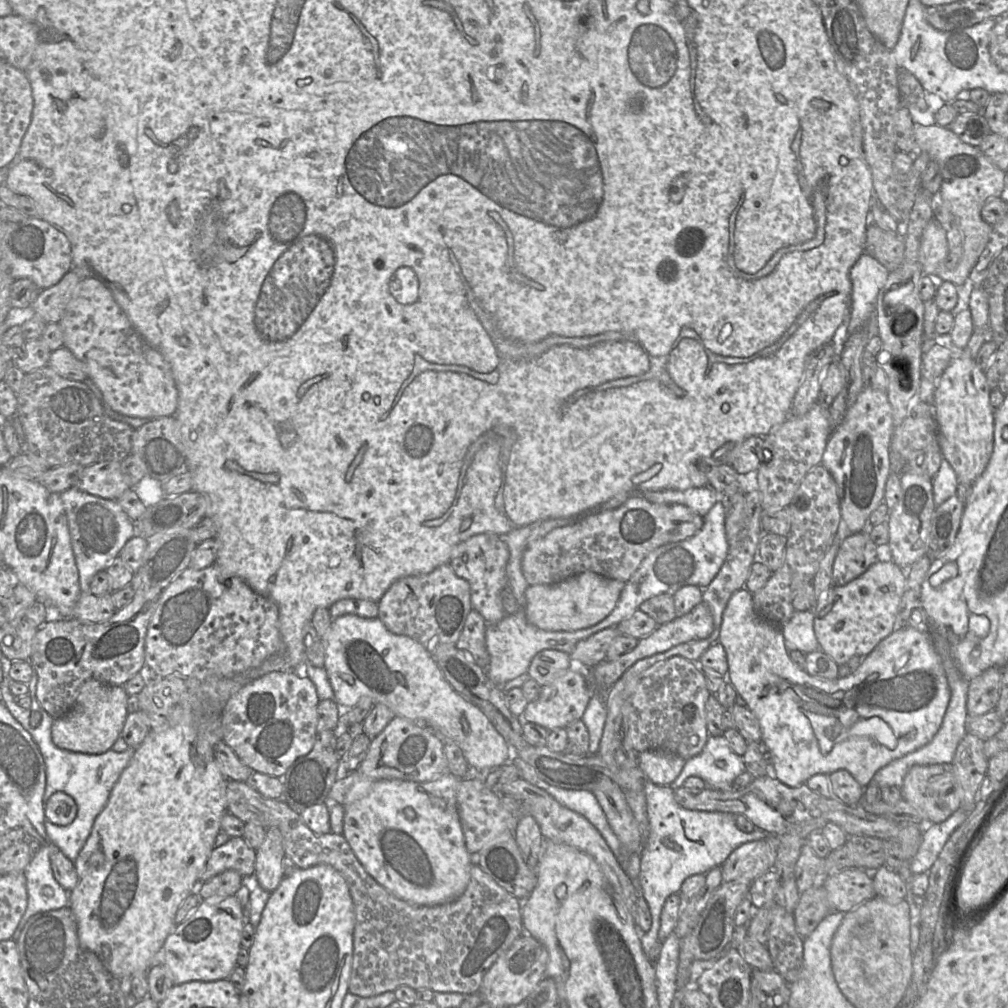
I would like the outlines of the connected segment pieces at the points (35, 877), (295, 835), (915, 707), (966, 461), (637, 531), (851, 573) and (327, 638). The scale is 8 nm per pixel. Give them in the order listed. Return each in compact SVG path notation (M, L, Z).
M46 846L33 854L23 871L27 888L27 907L11 939L17 941L28 919L39 913L69 906L69 892L55 879Z
M228 780L226 799L227 812L237 816L244 823L257 823L265 829L277 827L283 837L285 855L299 868L328 864L344 877L356 916L348 990L354 995L372 997L388 991L394 992L403 985L415 990L431 989L434 992L458 992L464 995L477 993L485 973L524 932L522 901L499 886L477 863L473 862L469 883L457 899L432 906L413 905L395 897L368 874L342 834L315 834L304 823L301 815L291 809L284 800L264 797L246 782L236 780Z
M743 587L735 591L728 600L722 615L719 634L719 643L724 647L728 662L727 681L731 683L737 693L746 701L746 707L756 716L761 729L761 744L771 752L775 777L780 782L788 787L796 788L805 784L815 774L829 775L837 770L845 769L865 788L879 769L891 761L928 744L938 732L950 701L951 693L941 657L935 650L929 631L924 630L924 628L917 628L911 624L904 627L897 627L863 658L860 666L851 675L829 680L810 676L805 670L795 665L789 656L789 651L785 647L781 627L781 625L771 623L757 615L753 607L752 593Z
M955 350L951 362L937 380L932 409L942 457L949 462L960 484L973 485L984 472L993 452L994 413L990 392L985 371L967 352Z
M631 494L616 509L588 514L571 525L555 528L544 537L529 543L521 561L522 573L529 585L556 584L586 571L626 582L650 552L660 546L692 537L702 528L703 522L703 517L684 505L654 504L640 494Z
M867 531L853 533L841 541L832 568L833 584L844 586L878 561L877 546Z
M353 614L340 616L332 621L322 641L325 653L323 667L334 691L334 701L342 711L354 707L362 697L370 697L374 705L386 705L395 717L401 716L417 723L425 722L443 740L454 741L474 772L488 772L506 762L507 741L476 705L452 688L435 659L420 642L409 636L390 632L378 617L362 618Z

